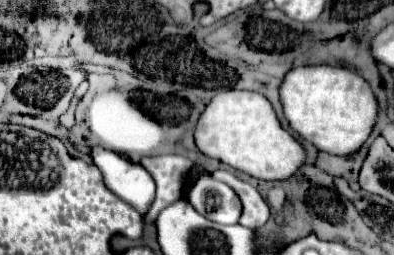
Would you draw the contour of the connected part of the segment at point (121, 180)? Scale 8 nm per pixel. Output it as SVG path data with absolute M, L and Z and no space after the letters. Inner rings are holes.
M93 147L91 157L103 171L107 187L145 215L151 207L151 201L155 199L153 177L141 165L129 163L125 157L119 157L117 153L103 147Z

